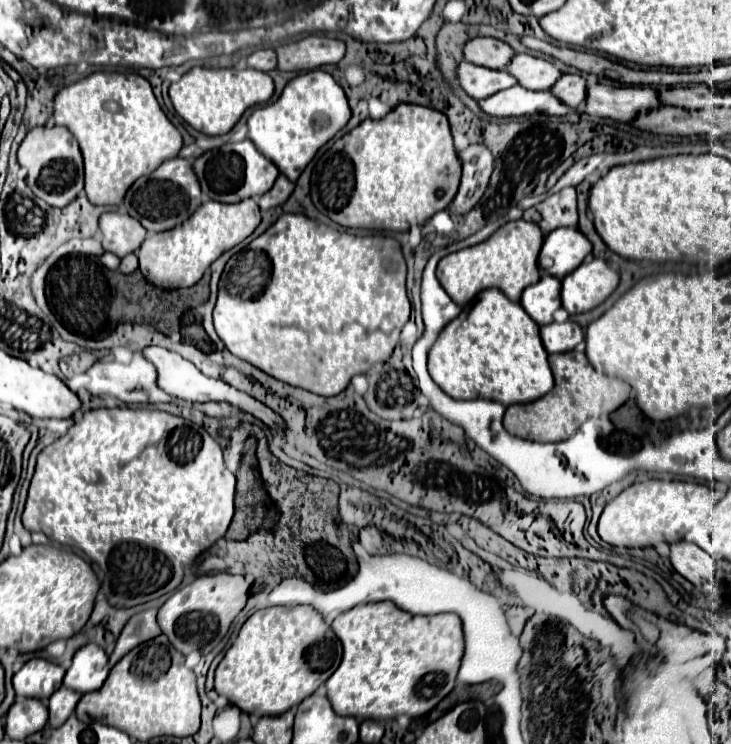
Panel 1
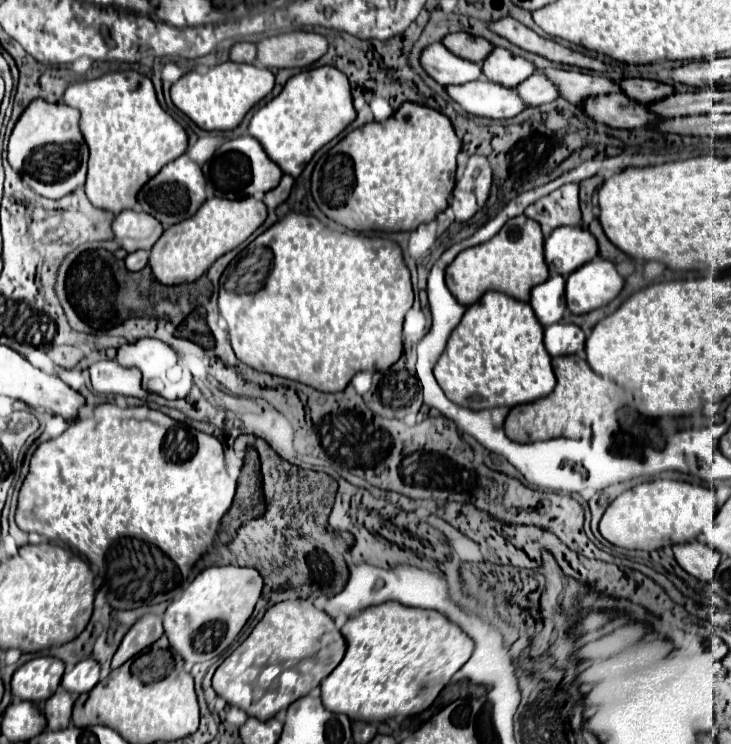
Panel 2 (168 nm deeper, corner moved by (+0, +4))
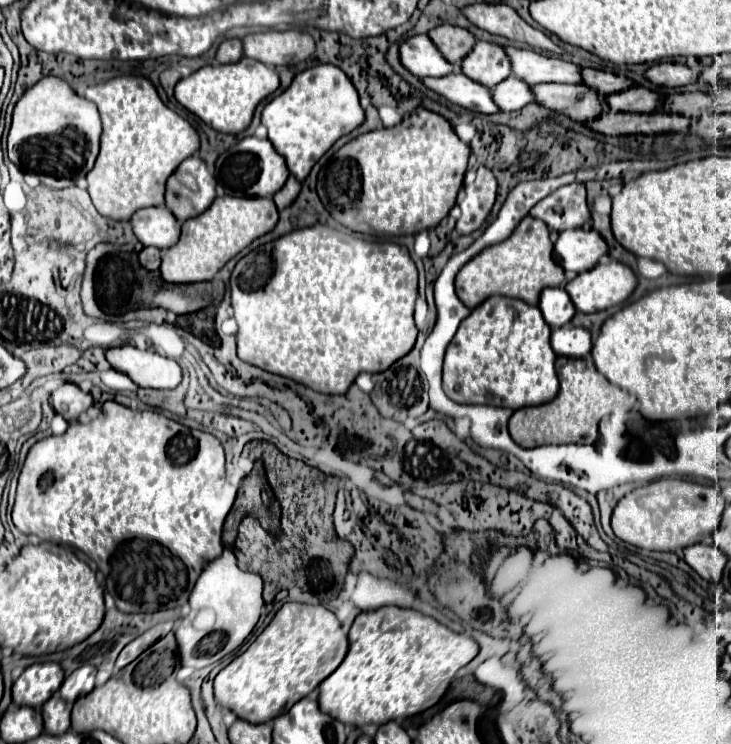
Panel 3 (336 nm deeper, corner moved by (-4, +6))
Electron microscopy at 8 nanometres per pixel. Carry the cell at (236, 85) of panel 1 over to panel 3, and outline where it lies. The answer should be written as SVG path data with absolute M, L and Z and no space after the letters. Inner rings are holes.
M240 58L234 64L202 66L176 84L174 96L184 108L202 118L210 128L222 134L240 134L250 126L256 106L278 86L280 80L274 68L268 68L266 64L260 64L252 58Z

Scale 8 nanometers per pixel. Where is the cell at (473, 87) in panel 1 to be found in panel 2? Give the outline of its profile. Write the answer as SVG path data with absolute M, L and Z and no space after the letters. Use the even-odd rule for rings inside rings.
M436 42L432 46L428 46L422 52L422 66L426 68L426 72L440 82L442 86L452 86L452 84L466 84L472 80L480 80L482 74L482 66L458 56L452 56L452 52Z

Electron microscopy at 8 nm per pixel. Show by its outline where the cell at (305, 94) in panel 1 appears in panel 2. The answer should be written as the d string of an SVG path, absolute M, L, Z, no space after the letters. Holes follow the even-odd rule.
M320 66L292 76L276 98L254 112L248 132L262 144L266 154L284 174L298 178L310 158L336 138L354 118L356 110L352 106L348 78L334 66Z

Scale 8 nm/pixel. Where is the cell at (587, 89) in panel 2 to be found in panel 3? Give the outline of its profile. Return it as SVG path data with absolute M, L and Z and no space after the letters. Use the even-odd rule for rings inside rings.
M504 46L504 52L510 60L512 74L528 84L544 82L562 82L562 84L580 84L580 66L566 62L562 58L544 56L536 50L520 50L514 46Z

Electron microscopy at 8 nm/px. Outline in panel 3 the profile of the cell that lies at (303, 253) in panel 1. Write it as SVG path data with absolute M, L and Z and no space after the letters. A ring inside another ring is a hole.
M322 224L294 230L244 256L232 272L230 292L238 322L238 356L324 394L344 394L360 372L388 370L414 348L418 336L414 324L418 270L408 248L394 242L368 242Z

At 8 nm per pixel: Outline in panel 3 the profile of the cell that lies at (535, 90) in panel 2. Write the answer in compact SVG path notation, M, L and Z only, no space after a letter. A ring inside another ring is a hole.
M510 76L492 88L492 100L500 112L514 112L532 102L532 92L528 84L520 82L520 78Z

